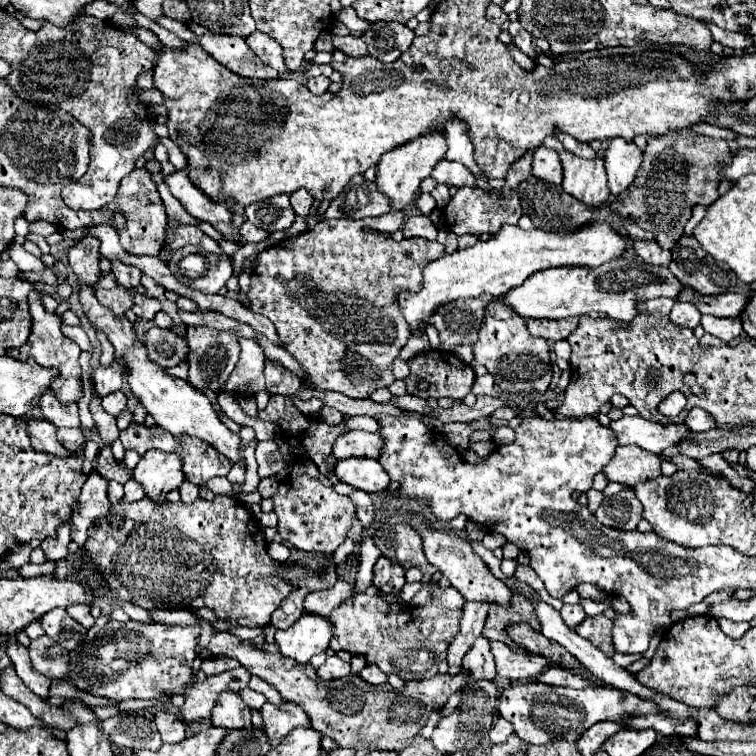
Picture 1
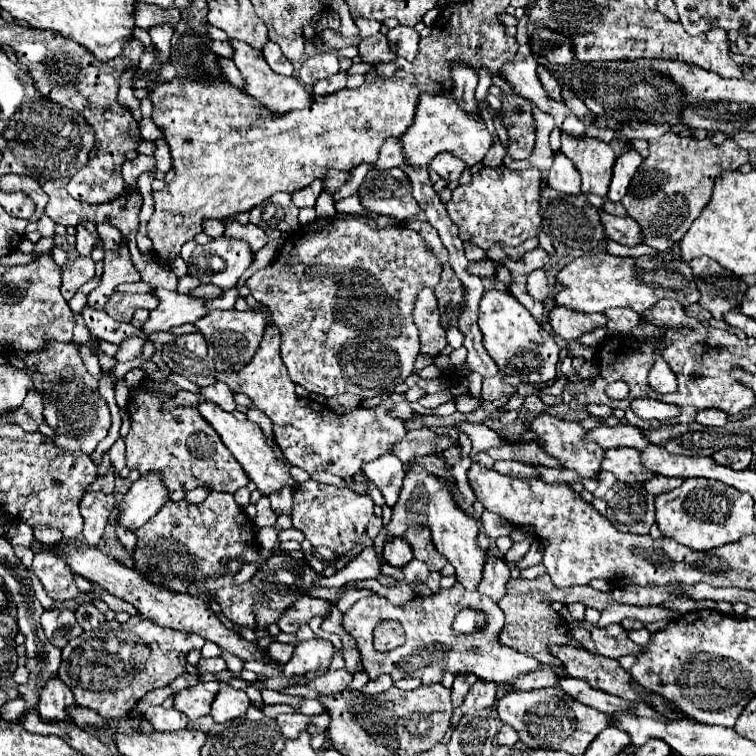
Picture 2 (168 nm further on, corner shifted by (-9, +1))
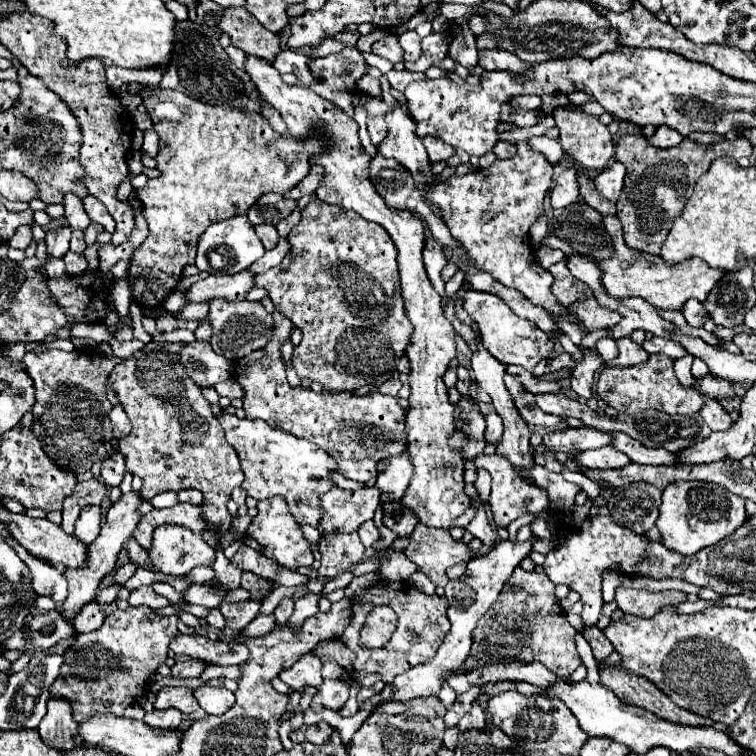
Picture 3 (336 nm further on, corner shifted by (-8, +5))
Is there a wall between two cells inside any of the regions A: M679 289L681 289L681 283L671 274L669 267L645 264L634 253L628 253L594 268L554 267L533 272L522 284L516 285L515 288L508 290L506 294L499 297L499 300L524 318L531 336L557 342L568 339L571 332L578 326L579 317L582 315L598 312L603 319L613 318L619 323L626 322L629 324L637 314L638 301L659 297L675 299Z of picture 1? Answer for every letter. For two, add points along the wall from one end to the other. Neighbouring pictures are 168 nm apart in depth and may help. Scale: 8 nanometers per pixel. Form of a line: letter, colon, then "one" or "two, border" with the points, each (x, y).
A: two, border (578, 317), (530, 318), (526, 321)

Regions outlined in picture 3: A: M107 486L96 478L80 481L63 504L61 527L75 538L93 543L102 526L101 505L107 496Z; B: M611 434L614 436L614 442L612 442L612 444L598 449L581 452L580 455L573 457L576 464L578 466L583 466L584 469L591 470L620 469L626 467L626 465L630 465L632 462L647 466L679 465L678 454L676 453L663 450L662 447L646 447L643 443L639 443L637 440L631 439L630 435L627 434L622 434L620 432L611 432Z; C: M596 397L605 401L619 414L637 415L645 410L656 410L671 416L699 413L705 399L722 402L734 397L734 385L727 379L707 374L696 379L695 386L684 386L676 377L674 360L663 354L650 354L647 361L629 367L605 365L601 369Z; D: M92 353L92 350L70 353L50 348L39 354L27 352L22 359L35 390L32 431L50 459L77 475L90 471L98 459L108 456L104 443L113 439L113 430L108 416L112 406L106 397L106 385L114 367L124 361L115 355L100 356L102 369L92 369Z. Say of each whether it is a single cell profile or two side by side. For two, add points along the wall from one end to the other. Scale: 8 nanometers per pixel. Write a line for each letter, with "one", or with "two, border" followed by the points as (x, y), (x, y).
A: two, border (99, 505), (88, 504), (79, 513), (74, 522), (73, 533)
B: two, border (611, 444), (621, 450), (632, 461)
C: one
D: one

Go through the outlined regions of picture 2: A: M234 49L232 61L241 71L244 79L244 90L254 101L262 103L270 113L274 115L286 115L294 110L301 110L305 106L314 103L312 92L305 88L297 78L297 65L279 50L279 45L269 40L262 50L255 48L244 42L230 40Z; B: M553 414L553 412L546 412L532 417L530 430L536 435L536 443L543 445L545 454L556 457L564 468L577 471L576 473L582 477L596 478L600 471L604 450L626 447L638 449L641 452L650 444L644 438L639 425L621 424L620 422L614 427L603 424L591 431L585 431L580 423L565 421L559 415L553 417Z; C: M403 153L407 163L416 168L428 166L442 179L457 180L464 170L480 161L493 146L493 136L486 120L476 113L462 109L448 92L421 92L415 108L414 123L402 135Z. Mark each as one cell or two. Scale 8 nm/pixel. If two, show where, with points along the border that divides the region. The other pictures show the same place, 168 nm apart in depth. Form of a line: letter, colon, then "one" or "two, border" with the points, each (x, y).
A: two, border (262, 51), (267, 64), (277, 73), (296, 75)
B: two, border (586, 431), (582, 436), (604, 449)
C: two, border (428, 165), (440, 152), (448, 151), (458, 157), (466, 167)

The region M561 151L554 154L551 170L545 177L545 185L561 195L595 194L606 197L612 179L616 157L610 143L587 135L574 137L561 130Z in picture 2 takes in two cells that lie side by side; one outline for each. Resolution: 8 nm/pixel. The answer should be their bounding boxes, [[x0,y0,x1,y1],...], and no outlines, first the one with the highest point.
[[561,130,616,197],[545,153,581,195]]

